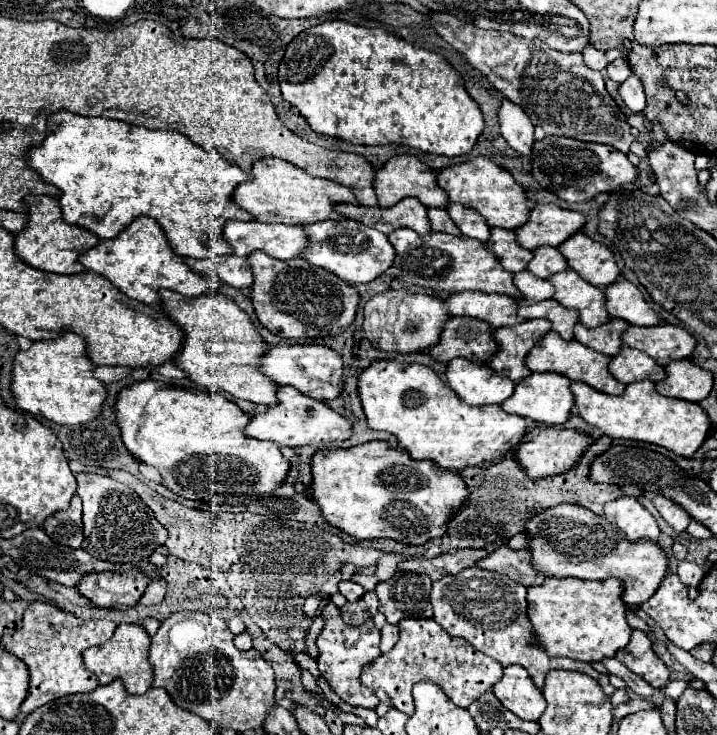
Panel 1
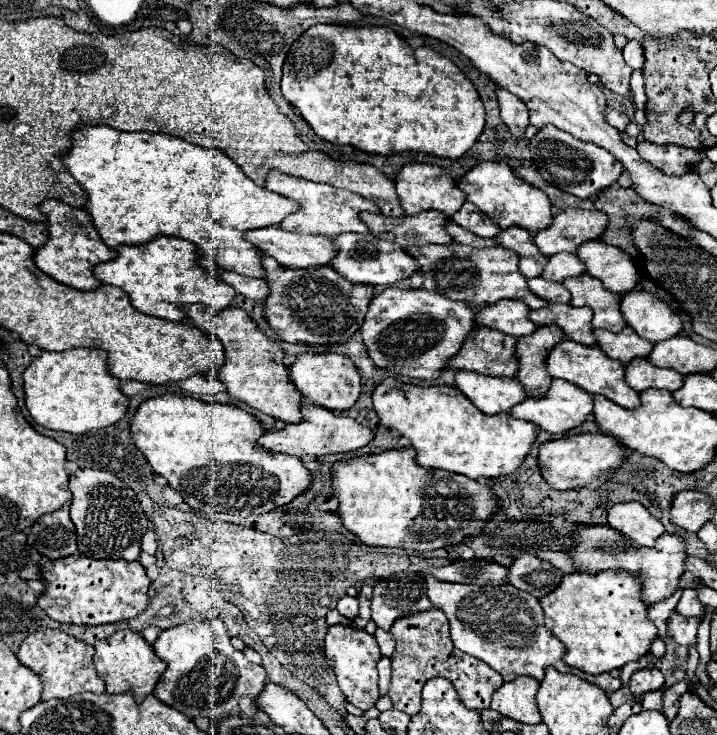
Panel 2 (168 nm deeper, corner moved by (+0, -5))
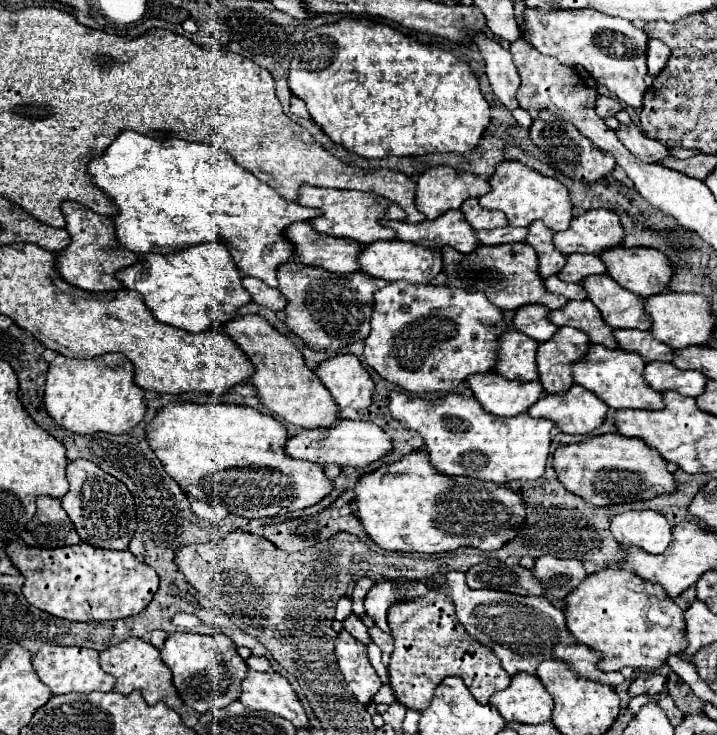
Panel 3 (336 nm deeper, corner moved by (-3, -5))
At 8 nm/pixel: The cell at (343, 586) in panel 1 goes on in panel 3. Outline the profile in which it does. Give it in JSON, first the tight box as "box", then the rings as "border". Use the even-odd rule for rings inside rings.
{"box":[344,612,370,644],"border":[[[354,612],[344,620],[344,630],[348,630],[356,640],[360,640],[362,644],[368,644],[370,642],[370,634],[368,634],[368,628],[364,626],[364,622],[360,620],[360,616],[356,616]]]}

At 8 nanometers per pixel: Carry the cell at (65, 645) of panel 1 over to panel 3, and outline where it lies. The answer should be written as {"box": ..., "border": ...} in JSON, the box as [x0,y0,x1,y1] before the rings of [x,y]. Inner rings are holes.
{"box":[32,644,114,694],"border":[[[46,644],[38,654],[32,656],[32,666],[38,678],[52,690],[52,694],[68,694],[68,692],[108,692],[114,686],[114,678],[106,674],[98,664],[98,652],[80,646],[56,646]]]}

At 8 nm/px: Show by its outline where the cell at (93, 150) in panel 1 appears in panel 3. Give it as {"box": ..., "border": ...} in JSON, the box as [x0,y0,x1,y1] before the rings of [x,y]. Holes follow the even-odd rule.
{"box":[88,130,320,288],"border":[[[124,130],[102,156],[88,162],[88,174],[118,208],[112,220],[122,248],[146,254],[176,252],[200,242],[222,242],[244,276],[260,278],[272,288],[278,286],[276,268],[292,256],[292,246],[284,238],[286,226],[320,216],[318,208],[288,202],[272,192],[216,146],[180,138],[154,140]]]}

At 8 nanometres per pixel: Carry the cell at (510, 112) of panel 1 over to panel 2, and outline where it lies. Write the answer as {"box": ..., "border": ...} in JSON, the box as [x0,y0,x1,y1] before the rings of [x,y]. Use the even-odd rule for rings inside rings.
{"box":[497,88,529,138],"border":[[[497,88],[497,102],[501,108],[501,120],[509,126],[511,134],[523,138],[525,126],[529,124],[529,112],[523,100],[517,100],[517,96],[505,88]]]}

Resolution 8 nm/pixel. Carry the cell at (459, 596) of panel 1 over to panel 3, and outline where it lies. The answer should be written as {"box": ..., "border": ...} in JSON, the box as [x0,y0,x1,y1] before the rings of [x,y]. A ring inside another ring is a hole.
{"box":[430,572,624,688],"border":[[[444,572],[444,584],[430,584],[434,592],[440,592],[448,598],[452,598],[456,606],[456,616],[464,630],[492,650],[492,654],[500,660],[502,668],[514,676],[518,672],[536,674],[536,668],[544,660],[560,660],[568,668],[572,668],[574,674],[582,678],[590,678],[594,682],[608,684],[616,688],[624,682],[624,676],[620,672],[600,672],[596,668],[596,662],[600,660],[600,654],[592,648],[586,648],[586,644],[576,642],[564,624],[564,612],[556,606],[552,606],[542,596],[518,596],[510,592],[500,590],[472,590],[468,588],[462,572]]]}

